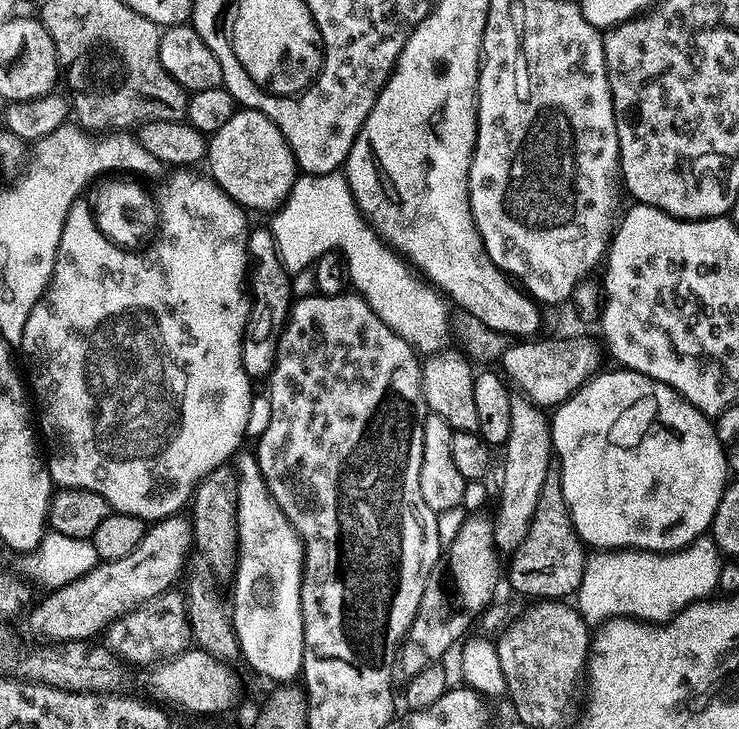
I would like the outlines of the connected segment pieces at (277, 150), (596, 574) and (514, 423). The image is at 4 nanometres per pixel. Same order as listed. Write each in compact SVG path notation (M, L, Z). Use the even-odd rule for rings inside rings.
M254 108L238 110L226 126L211 133L206 144L207 164L211 179L234 203L245 210L257 208L268 213L279 209L287 200L298 175L292 148L279 126Z
M711 538L695 540L693 544L675 552L645 552L635 548L625 548L609 554L604 550L596 550L585 559L582 582L580 589L574 594L574 604L583 616L585 624L589 626L598 626L605 620L618 616L649 622L671 620L681 608L687 608L695 601L711 597L717 591L721 563L722 553L717 548L716 541Z
M514 394L510 402L510 434L504 445L506 464L502 480L500 508L493 517L492 533L495 536L497 549L504 554L511 554L526 536L529 522L532 521L537 508L538 494L542 483L552 467L554 449L552 446L552 429L549 417L539 405L532 403L522 394Z

